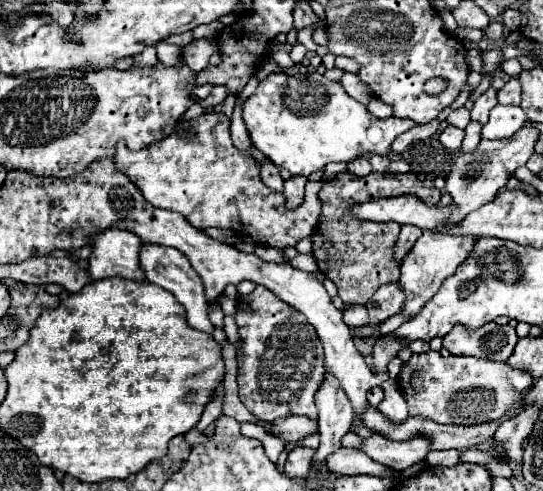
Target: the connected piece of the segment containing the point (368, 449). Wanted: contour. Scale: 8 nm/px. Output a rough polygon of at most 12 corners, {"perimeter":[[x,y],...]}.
{"perimeter":[[372,434],[362,440],[368,458],[406,470],[424,462],[430,442],[422,436],[394,442]]}

